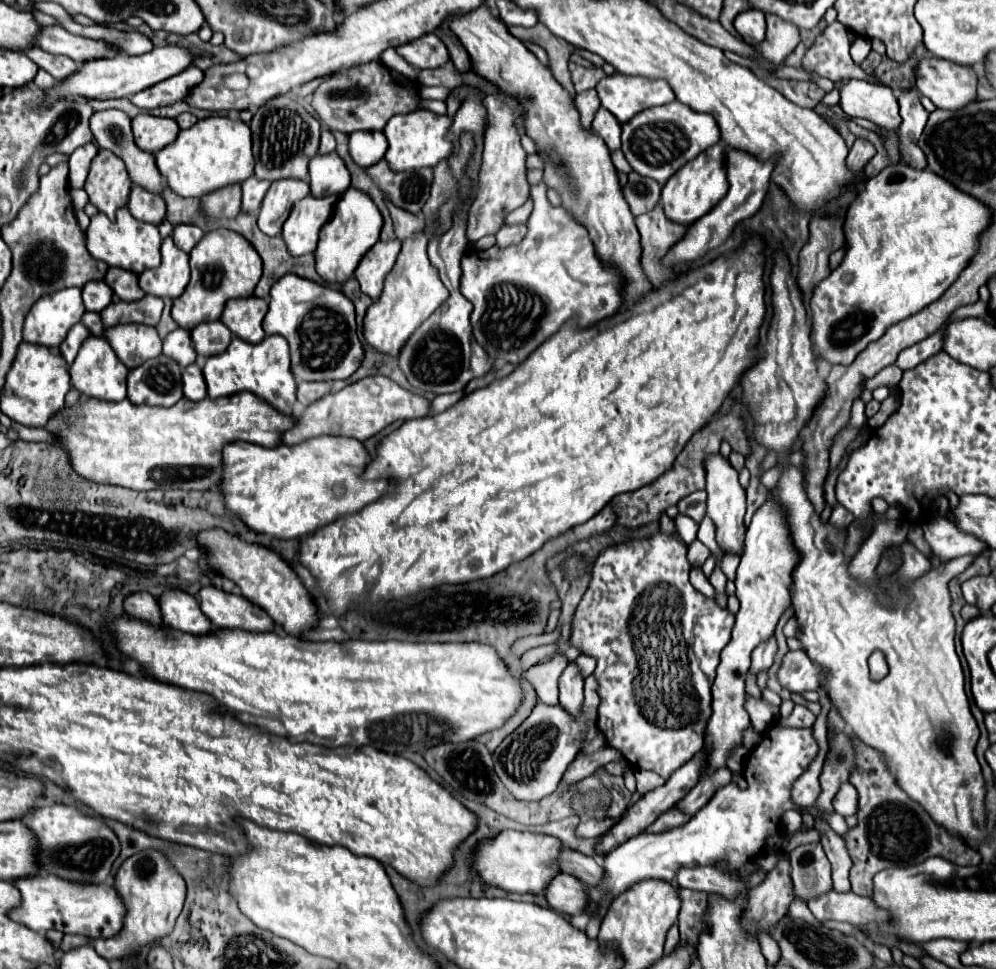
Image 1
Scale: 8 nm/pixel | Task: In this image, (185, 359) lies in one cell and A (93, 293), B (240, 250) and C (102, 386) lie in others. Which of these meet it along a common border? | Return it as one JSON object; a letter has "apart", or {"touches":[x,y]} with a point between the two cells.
{"A":"apart","B":{"touches":[184,328]},"C":"apart"}

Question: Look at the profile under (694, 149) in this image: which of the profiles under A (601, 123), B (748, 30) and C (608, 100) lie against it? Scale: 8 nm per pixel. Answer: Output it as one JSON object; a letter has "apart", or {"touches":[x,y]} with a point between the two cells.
{"A":{"touches":[620,136]},"B":"apart","C":{"touches":[646,109]}}

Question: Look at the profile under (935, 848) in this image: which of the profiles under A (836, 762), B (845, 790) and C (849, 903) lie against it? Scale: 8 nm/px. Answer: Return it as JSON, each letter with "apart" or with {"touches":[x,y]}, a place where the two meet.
{"A":{"touches":[853,756]},"B":{"touches":[857,793]},"C":{"touches":[859,894]}}

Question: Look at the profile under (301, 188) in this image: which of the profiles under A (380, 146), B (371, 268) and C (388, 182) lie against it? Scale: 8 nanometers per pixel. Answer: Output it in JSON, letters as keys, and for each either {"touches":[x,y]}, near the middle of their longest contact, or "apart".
{"A":"apart","B":"apart","C":"apart"}

